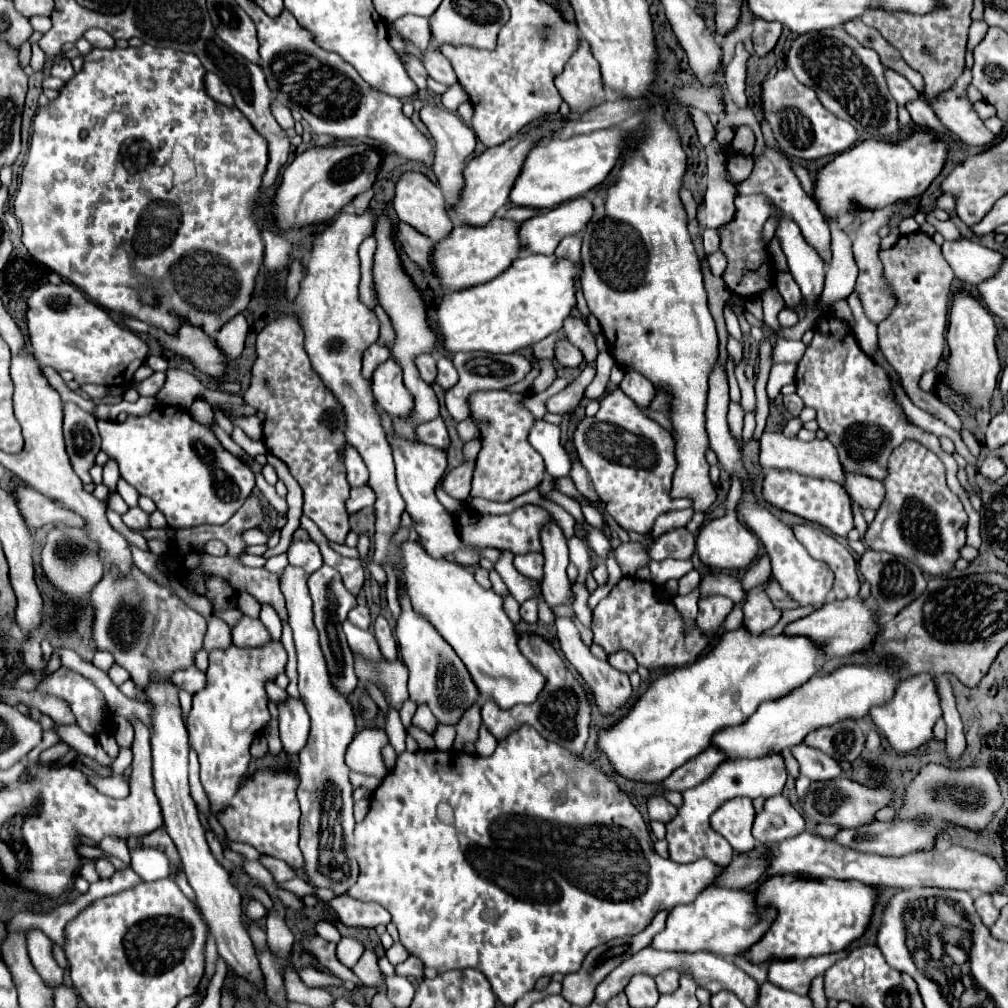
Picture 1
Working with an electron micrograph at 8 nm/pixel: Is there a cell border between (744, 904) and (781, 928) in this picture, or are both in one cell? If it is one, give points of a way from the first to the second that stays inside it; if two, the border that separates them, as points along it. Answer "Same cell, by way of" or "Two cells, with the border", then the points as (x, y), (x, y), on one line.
Two cells, with the border (754, 944), (754, 941), (760, 940), (761, 936), (771, 927), (776, 916), (776, 912), (773, 909), (760, 909), (756, 905), (755, 892)

